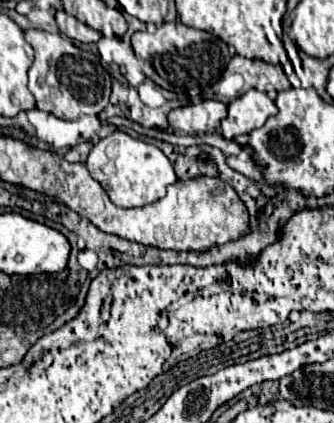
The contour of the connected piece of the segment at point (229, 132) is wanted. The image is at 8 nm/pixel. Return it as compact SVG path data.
M248 90L228 104L228 118L222 120L222 134L228 140L240 134L250 134L274 114L278 114L278 108L264 92Z

